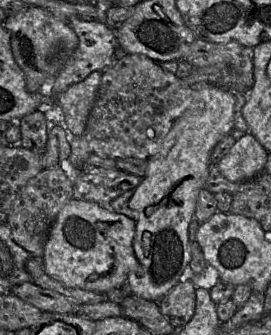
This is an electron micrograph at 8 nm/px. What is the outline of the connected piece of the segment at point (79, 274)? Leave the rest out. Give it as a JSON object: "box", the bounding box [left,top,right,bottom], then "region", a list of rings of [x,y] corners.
{"box":[41,198,140,293],"region":[[[73,198],[60,211],[51,225],[41,257],[45,272],[70,288],[106,293],[123,288],[129,274],[138,270],[140,263],[133,249],[136,221],[108,210],[93,201]]]}

